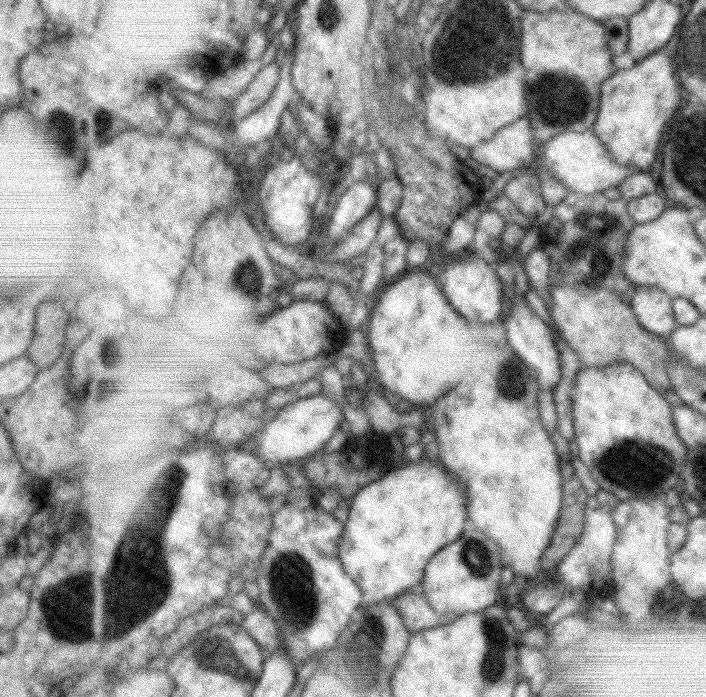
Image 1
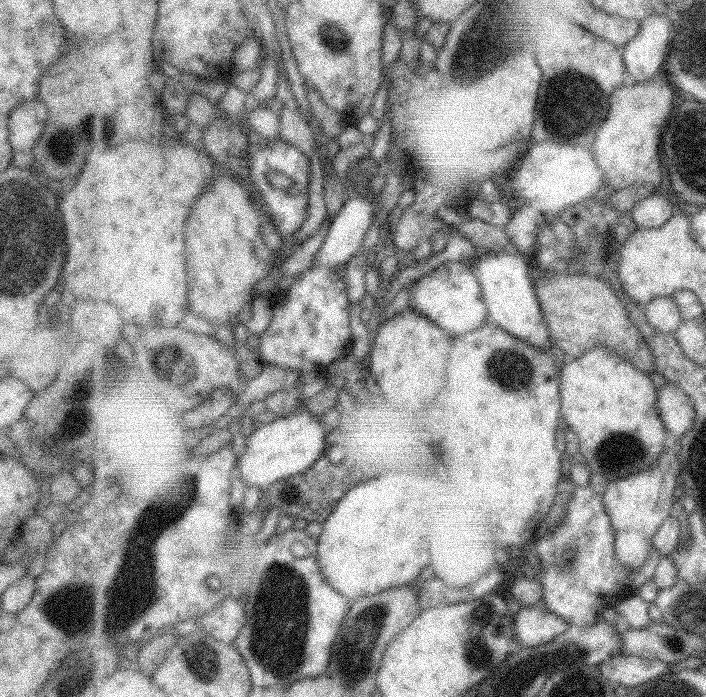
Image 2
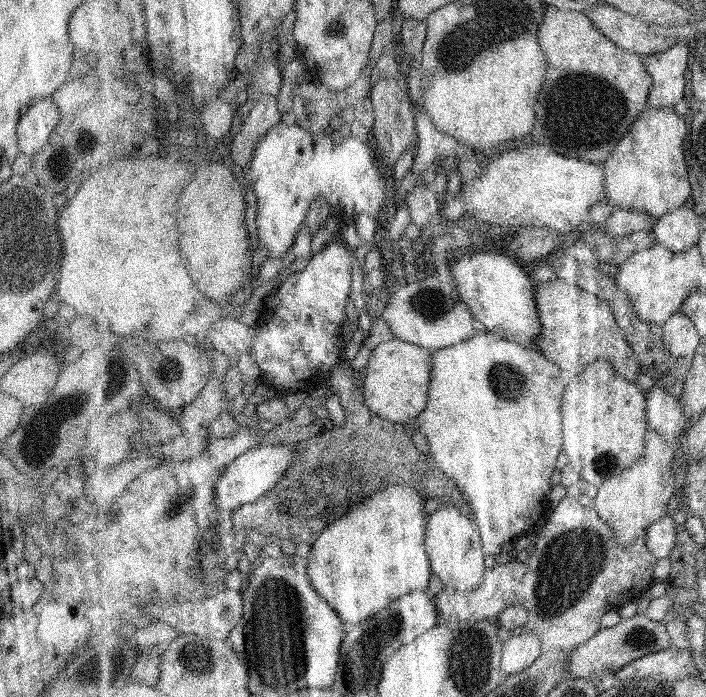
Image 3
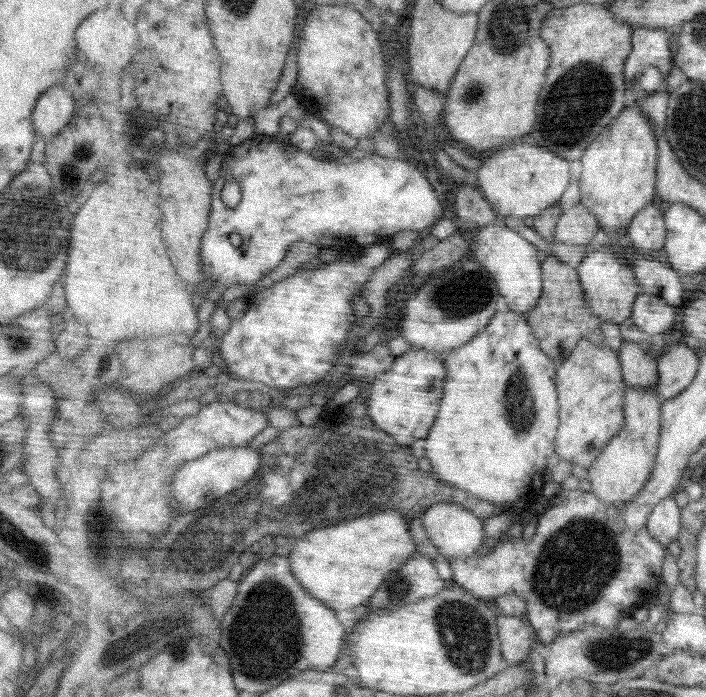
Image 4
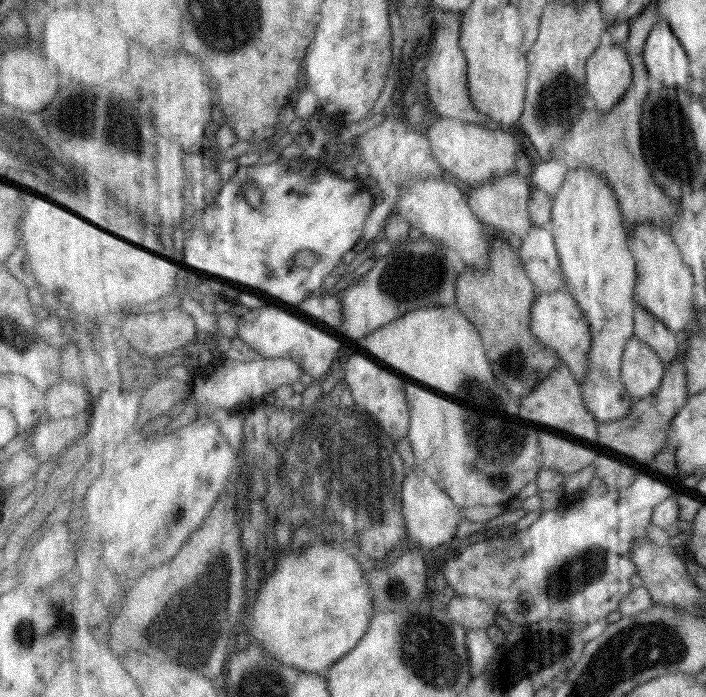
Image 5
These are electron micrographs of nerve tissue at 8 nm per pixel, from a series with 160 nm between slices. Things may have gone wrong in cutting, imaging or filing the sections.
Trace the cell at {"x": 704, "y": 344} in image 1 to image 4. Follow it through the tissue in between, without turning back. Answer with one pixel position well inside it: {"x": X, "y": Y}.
{"x": 679, "y": 368}

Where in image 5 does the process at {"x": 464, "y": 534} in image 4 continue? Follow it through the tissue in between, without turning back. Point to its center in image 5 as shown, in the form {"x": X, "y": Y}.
{"x": 430, "y": 515}

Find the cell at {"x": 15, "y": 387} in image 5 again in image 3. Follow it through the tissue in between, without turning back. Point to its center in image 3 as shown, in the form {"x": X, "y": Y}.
{"x": 34, "y": 376}

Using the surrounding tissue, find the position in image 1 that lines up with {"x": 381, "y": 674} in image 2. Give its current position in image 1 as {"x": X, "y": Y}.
{"x": 387, "y": 685}

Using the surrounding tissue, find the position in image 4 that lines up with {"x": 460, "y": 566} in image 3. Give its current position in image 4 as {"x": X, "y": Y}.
{"x": 463, "y": 549}

